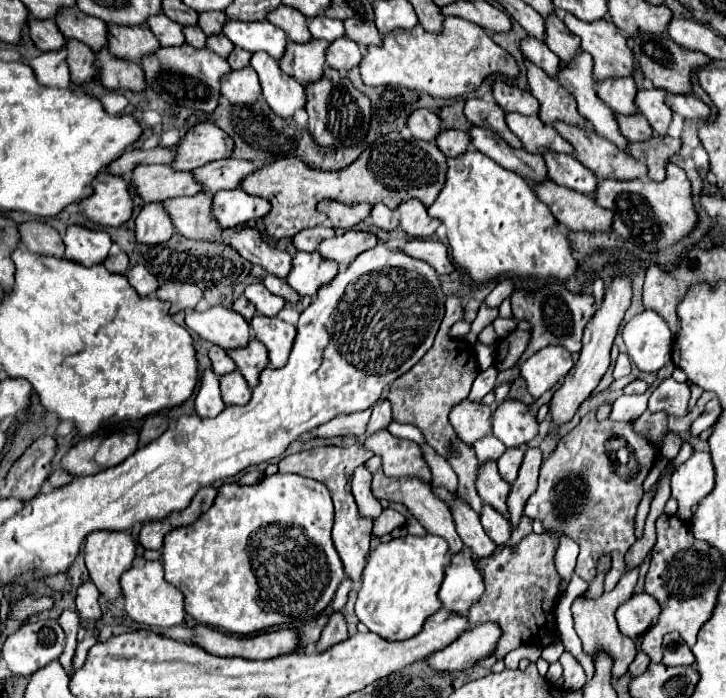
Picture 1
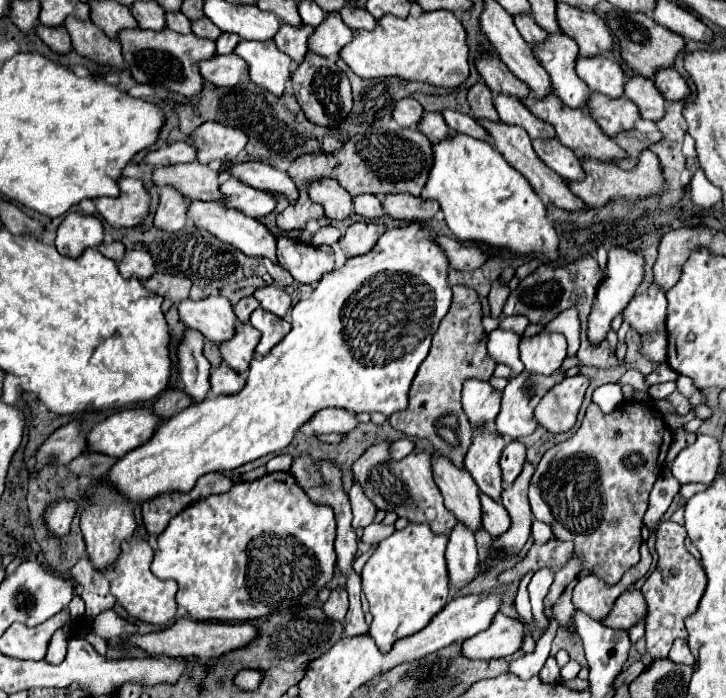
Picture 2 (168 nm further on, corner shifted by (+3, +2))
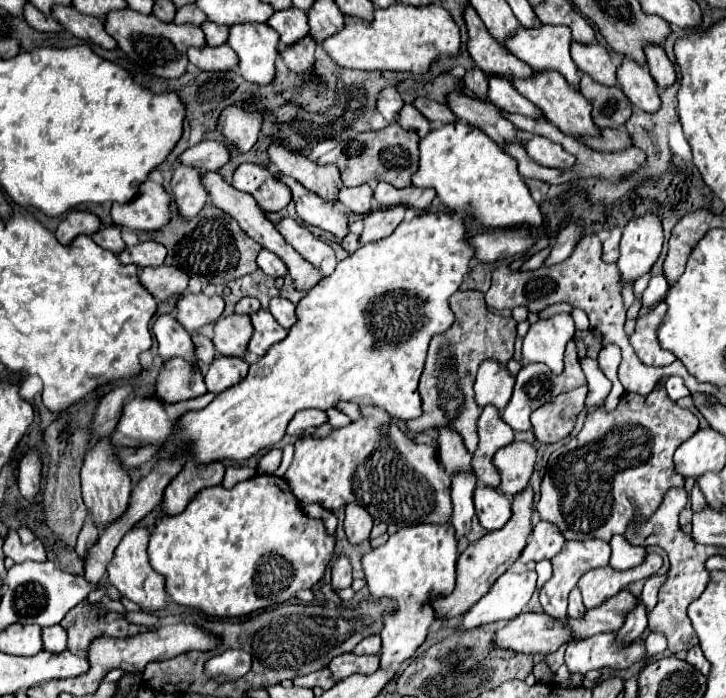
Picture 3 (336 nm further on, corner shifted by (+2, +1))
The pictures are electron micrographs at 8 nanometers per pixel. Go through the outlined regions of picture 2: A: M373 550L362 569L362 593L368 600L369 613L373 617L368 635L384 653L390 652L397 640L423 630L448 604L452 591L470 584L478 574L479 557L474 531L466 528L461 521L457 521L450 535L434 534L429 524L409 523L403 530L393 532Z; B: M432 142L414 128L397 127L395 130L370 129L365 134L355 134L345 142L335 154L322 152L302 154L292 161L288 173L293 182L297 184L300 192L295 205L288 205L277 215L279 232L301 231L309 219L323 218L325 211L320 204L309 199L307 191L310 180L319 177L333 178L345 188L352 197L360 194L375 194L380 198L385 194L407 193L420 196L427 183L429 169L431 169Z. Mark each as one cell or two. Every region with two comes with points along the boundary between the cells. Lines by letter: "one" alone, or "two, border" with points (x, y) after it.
A: two, border (448, 535), (444, 558), (451, 591)
B: one

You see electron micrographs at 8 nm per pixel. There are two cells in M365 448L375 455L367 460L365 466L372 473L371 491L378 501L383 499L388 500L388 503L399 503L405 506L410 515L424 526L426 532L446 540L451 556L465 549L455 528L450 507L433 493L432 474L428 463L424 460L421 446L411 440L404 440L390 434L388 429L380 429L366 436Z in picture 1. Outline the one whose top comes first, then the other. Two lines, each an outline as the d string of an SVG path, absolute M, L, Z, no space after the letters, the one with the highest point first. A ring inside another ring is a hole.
M380 429L366 436L365 448L380 456L385 476L419 478L421 482L431 483L430 468L416 442L398 438L388 429Z
M375 455L365 463L368 471L372 473L371 491L372 494L380 501L380 499L388 500L388 503L399 503L405 506L410 512L410 515L416 518L418 522L426 529L426 532L440 536L446 540L449 546L451 556L459 554L462 549L465 549L464 543L457 533L454 525L453 516L447 504L440 500L433 493L433 485L431 483L421 482L419 478L390 478L385 476L383 472L383 464L380 456Z

